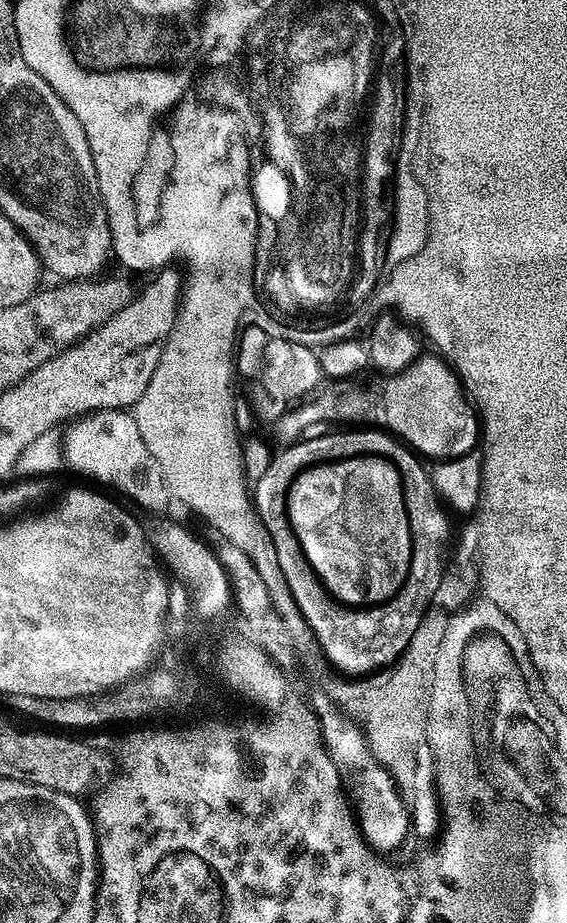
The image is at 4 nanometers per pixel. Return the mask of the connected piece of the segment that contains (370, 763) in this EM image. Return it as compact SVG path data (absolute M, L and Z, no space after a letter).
M348 726L340 736L327 737L328 753L332 755L334 772L340 775L344 788L348 791L351 807L355 809L356 821L365 840L374 851L389 854L404 839L410 836L410 809L404 804L391 773L388 773L378 761L373 759L364 734L359 727Z

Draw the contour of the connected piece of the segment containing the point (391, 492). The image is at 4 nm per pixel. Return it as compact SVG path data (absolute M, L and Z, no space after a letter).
M355 456L300 472L288 491L287 510L288 520L311 568L340 603L349 607L375 606L393 598L404 584L412 561L412 532L400 472L383 456Z

